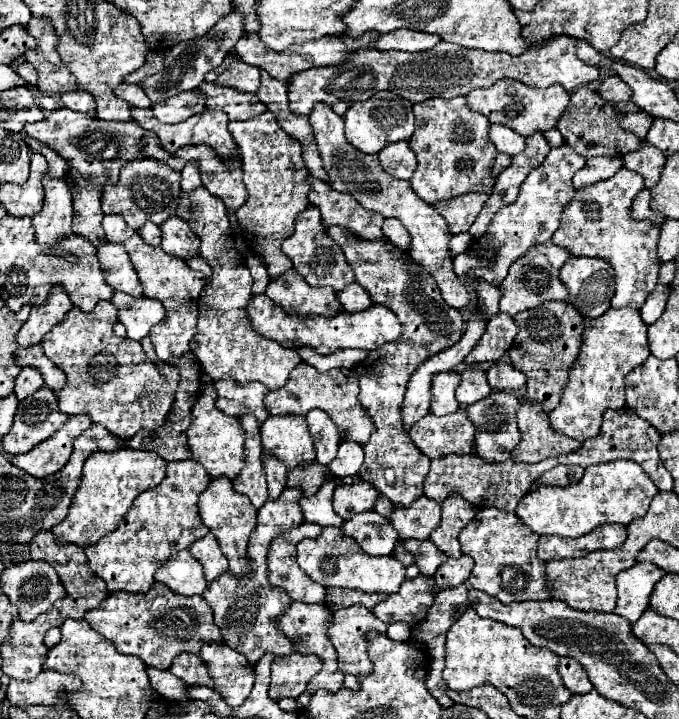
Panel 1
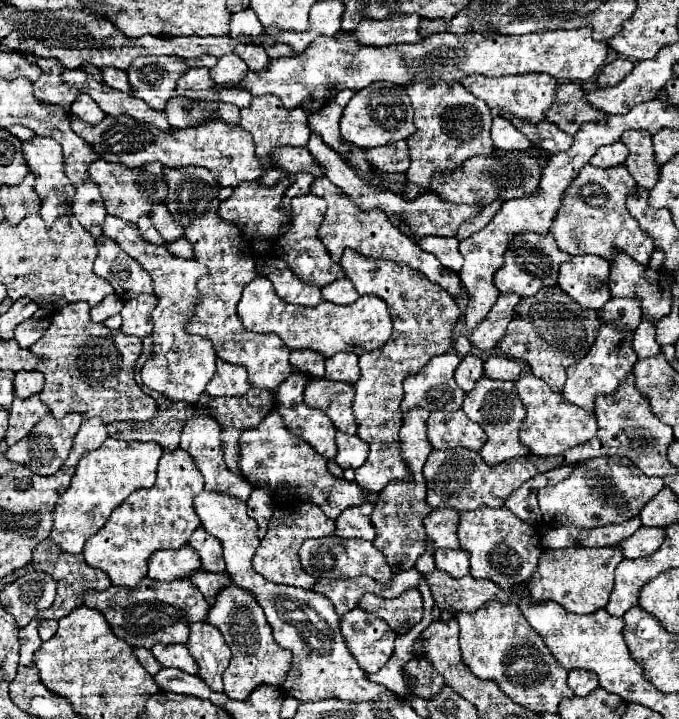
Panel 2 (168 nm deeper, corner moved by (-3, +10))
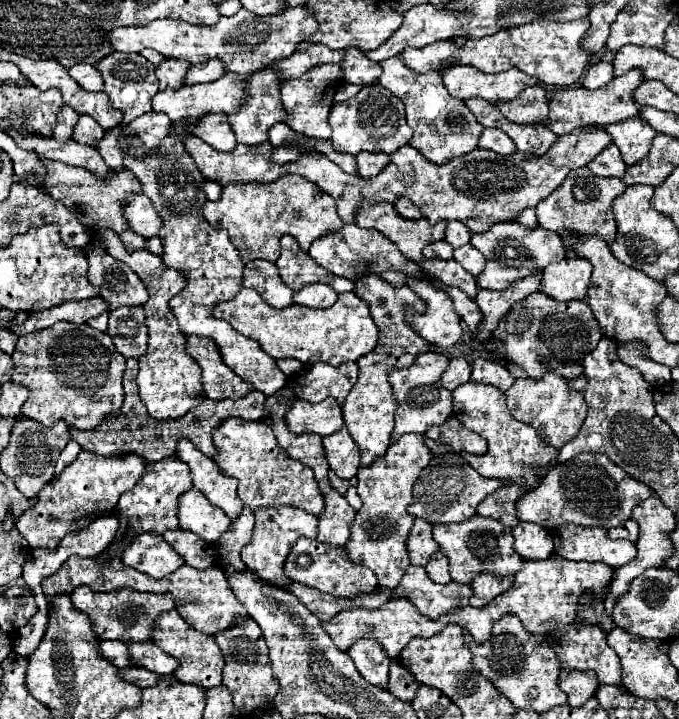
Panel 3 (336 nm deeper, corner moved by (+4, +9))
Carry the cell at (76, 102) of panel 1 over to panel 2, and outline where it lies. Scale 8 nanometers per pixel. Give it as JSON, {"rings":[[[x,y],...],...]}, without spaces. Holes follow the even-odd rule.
{"rings":[[[81,94],[79,100],[75,102],[75,106],[71,106],[71,114],[91,126],[99,124],[105,114],[99,110],[99,106],[95,106],[95,100],[93,98],[87,98],[87,94]]]}

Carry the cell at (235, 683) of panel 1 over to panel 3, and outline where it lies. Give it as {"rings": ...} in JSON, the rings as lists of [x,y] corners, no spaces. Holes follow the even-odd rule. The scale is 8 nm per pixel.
{"rings":[[[176,609],[162,613],[156,619],[156,629],[152,631],[152,641],[166,653],[170,653],[172,657],[176,657],[180,661],[180,669],[176,671],[176,679],[180,683],[192,683],[204,689],[212,689],[218,687],[222,683],[222,667],[224,667],[224,657],[222,651],[218,649],[216,641],[212,635],[200,633],[194,627],[190,627]]]}

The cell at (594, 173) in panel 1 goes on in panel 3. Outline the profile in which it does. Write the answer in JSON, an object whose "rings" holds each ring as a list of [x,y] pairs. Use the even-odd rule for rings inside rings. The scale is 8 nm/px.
{"rings":[[[612,143],[612,147],[606,147],[600,151],[600,155],[596,155],[596,159],[592,159],[592,163],[588,163],[588,169],[598,177],[622,177],[626,165],[622,161],[620,149]]]}

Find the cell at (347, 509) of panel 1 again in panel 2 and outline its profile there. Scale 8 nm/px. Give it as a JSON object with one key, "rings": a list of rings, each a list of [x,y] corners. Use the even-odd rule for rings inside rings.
{"rings":[[[277,410],[267,414],[259,426],[245,430],[239,436],[239,470],[241,474],[255,486],[269,490],[274,498],[275,490],[289,488],[301,498],[309,498],[313,504],[317,504],[327,518],[337,518],[345,508],[361,506],[363,500],[363,488],[357,482],[347,482],[335,478],[327,470],[327,460],[319,456],[311,446],[305,442],[299,442],[293,434],[287,434],[287,428],[283,426],[283,420],[279,418]]]}

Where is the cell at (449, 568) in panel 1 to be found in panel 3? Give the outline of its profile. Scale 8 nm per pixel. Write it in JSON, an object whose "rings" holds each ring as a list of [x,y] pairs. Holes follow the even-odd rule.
{"rings":[[[436,551],[430,557],[430,561],[426,565],[426,571],[428,571],[430,579],[436,581],[436,583],[450,583],[452,581],[450,571],[448,571],[448,557],[444,553],[440,553],[440,551]]]}

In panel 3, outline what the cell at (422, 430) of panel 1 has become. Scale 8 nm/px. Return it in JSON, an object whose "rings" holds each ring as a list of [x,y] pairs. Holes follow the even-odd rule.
{"rings":[[[450,417],[442,425],[428,427],[428,431],[424,435],[428,439],[440,443],[440,445],[452,447],[454,451],[466,451],[466,453],[482,455],[488,449],[486,439],[474,431],[468,431],[468,427],[464,427],[456,417]]]}

